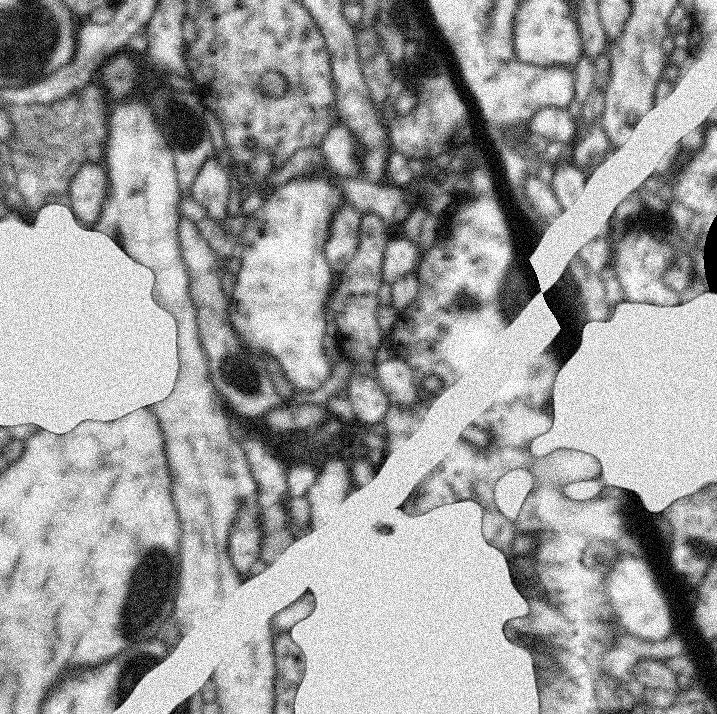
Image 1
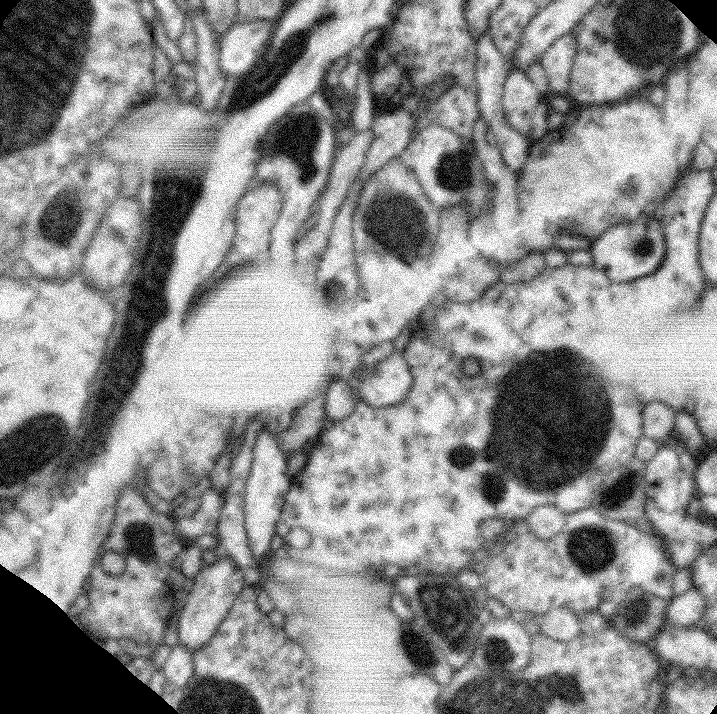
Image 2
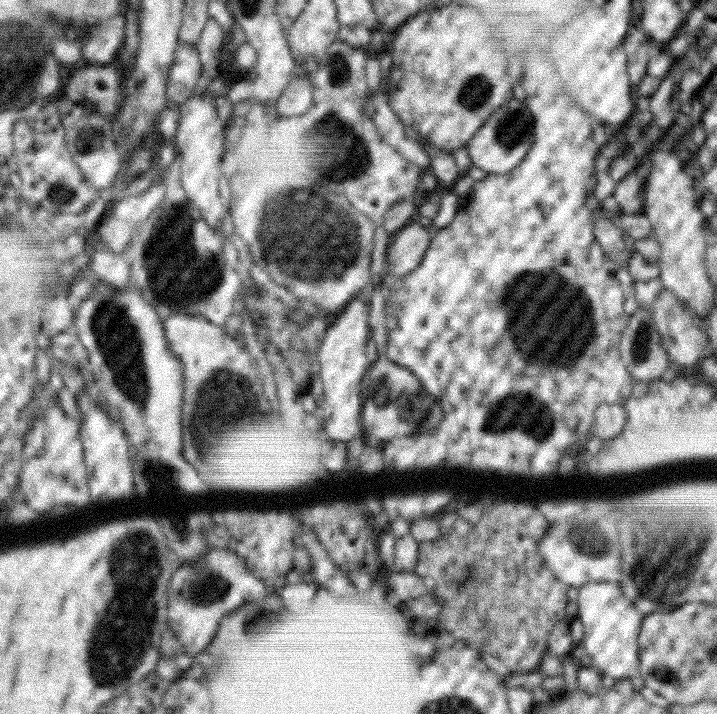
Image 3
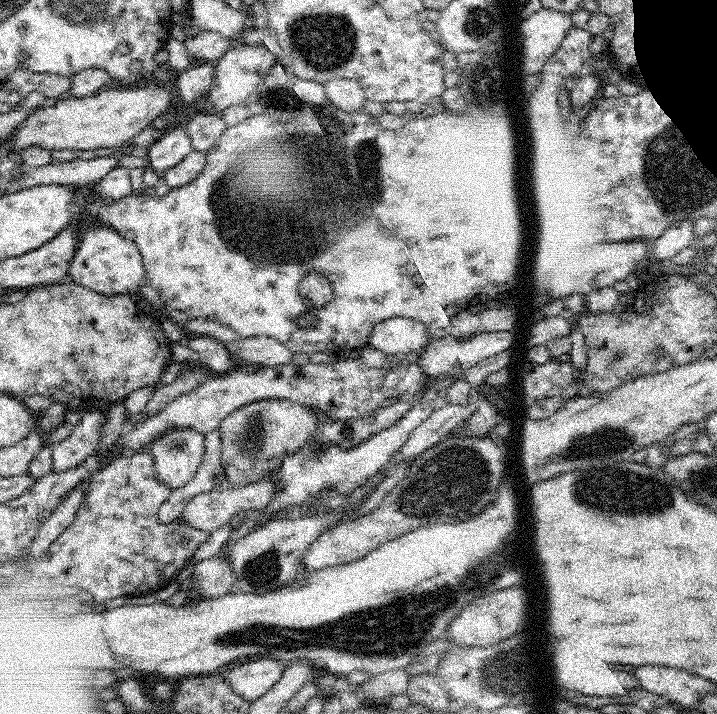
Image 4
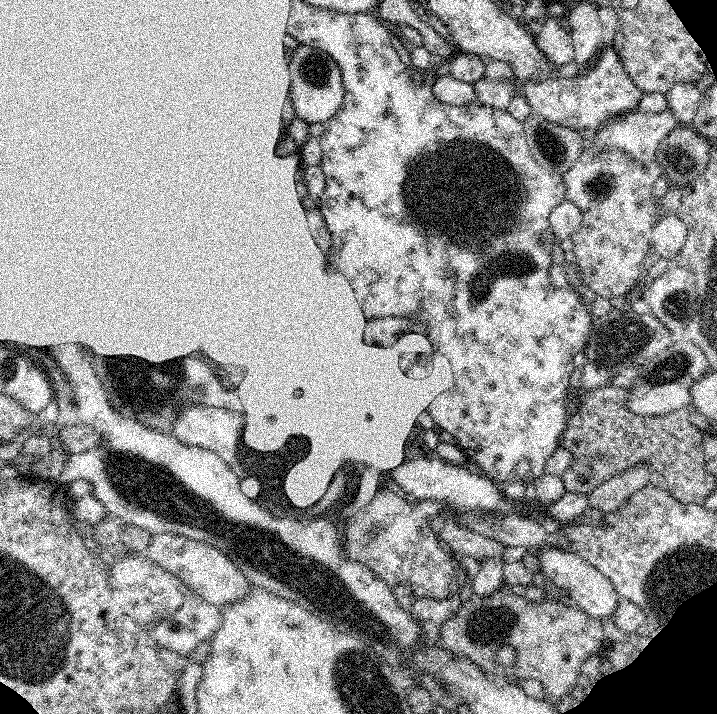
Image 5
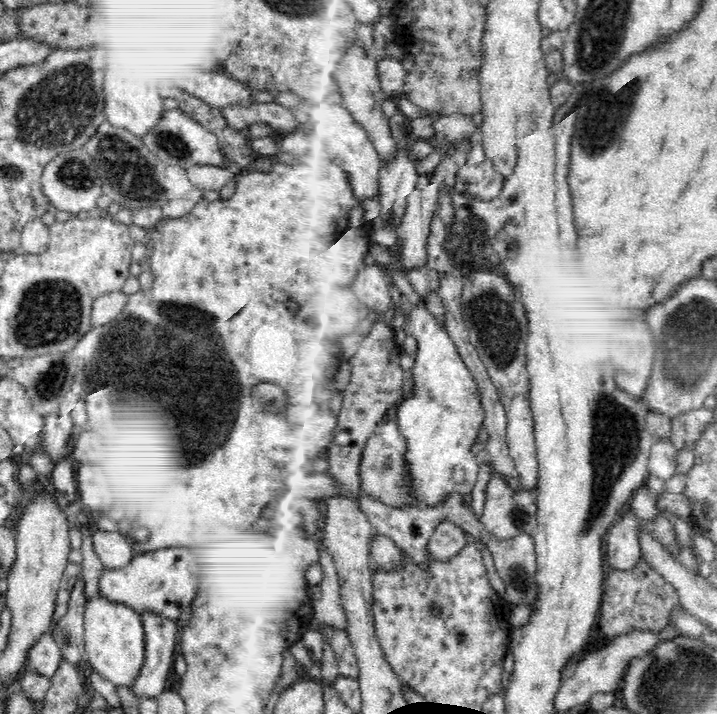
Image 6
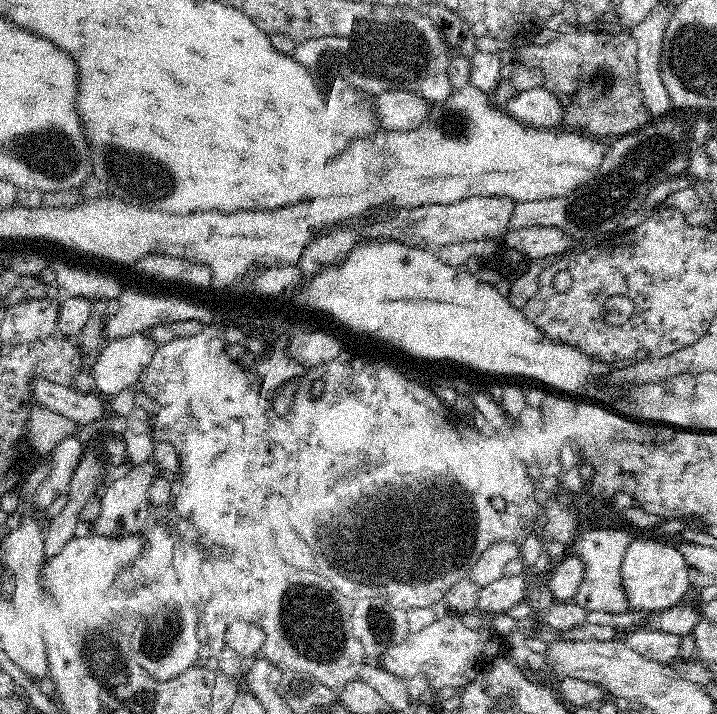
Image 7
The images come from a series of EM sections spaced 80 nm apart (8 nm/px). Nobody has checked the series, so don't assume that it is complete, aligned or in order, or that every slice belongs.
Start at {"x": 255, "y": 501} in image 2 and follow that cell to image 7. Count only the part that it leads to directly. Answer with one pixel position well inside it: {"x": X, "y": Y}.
{"x": 120, "y": 364}

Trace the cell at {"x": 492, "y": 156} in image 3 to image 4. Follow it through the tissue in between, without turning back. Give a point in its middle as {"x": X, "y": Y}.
{"x": 107, "y": 261}

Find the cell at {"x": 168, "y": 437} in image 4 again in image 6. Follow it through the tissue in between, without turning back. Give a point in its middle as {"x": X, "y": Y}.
{"x": 385, "y": 556}

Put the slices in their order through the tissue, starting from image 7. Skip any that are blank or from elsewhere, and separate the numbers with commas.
7, 1, 6, 4, 2, 5, 3

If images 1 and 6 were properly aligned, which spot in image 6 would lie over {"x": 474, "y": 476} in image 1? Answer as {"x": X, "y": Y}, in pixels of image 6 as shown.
{"x": 271, "y": 263}

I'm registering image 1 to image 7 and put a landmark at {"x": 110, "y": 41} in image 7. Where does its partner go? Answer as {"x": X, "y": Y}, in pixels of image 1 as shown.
{"x": 32, "y": 626}

